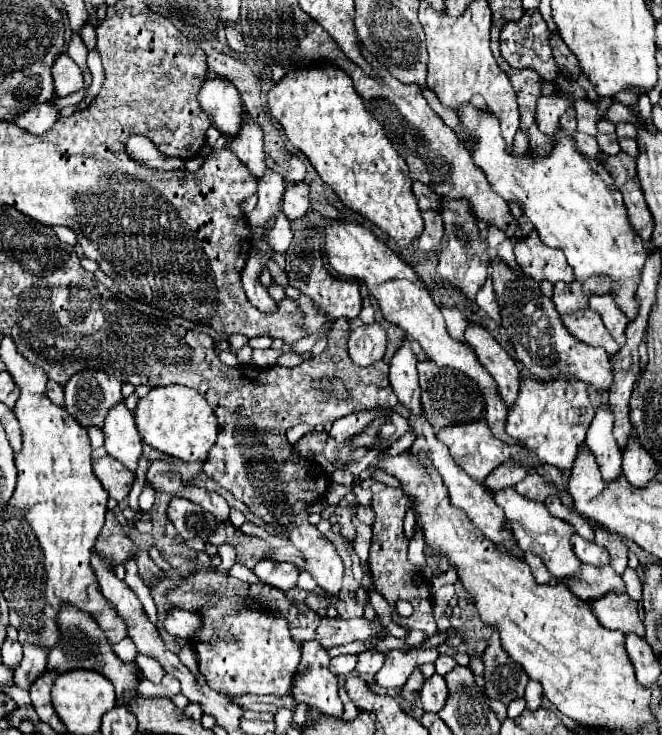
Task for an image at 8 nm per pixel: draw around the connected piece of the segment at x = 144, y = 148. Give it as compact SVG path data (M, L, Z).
M131 137L129 141L127 141L127 153L131 155L131 157L135 157L135 159L139 159L141 163L145 163L145 165L151 165L151 167L155 167L155 169L179 169L179 171L183 171L185 169L185 161L183 159L179 159L179 157L167 157L167 155L163 155L159 149L157 149L157 145L151 141L151 139L147 139L147 137Z

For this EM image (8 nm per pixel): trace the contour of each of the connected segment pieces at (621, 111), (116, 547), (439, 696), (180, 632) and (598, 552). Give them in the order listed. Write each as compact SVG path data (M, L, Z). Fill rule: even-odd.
M613 101L611 107L605 111L605 119L611 121L613 125L617 125L617 123L621 123L621 121L631 121L631 123L639 123L639 121L641 121L639 117L635 117L635 115L631 113L629 107L625 107L625 105L617 103L617 101Z
M111 511L105 517L105 525L97 537L95 549L97 549L97 553L103 553L105 557L109 557L113 561L113 565L125 563L131 555L133 541L127 537L127 533L123 531L123 527L119 525L117 517Z
M433 673L429 679L425 679L425 683L421 687L421 707L425 711L439 713L445 699L447 699L445 679L439 673Z
M171 609L165 615L165 631L171 635L191 639L191 633L195 633L195 629L199 629L199 619L195 617L195 613L183 609Z
M573 533L573 537L571 537L571 545L573 545L575 555L583 563L589 563L589 565L605 565L605 563L609 563L609 553L607 553L605 547L599 547L593 541L585 541L577 533Z

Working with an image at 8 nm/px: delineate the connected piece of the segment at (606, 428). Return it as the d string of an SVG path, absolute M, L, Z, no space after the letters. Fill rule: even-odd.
M601 403L595 411L595 417L587 429L585 445L597 457L597 465L603 473L603 479L611 481L621 473L623 451L619 449L613 433L613 415L609 403Z

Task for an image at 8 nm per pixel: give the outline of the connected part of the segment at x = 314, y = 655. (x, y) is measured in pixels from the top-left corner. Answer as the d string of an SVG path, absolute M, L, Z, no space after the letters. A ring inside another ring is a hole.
M319 641L303 643L303 661L299 663L299 673L295 675L295 693L297 703L307 703L319 713L341 717L343 703L337 693L337 677L329 671L331 655Z

